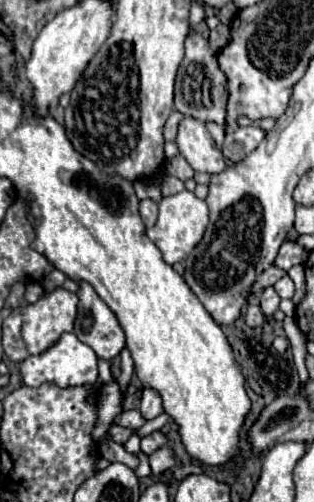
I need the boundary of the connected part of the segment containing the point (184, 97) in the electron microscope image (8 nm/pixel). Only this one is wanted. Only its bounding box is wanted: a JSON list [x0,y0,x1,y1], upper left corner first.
[175,31,227,123]

